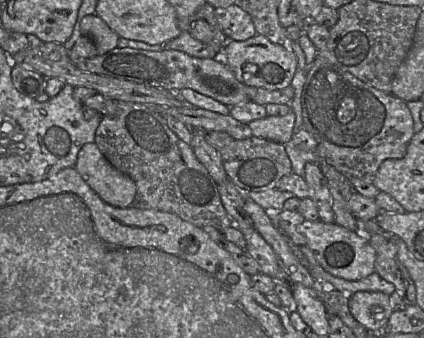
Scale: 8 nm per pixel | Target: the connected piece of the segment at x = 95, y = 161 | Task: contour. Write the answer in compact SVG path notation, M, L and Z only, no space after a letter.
M87 143L81 148L74 167L104 202L118 208L132 205L135 182L115 169L95 143Z

